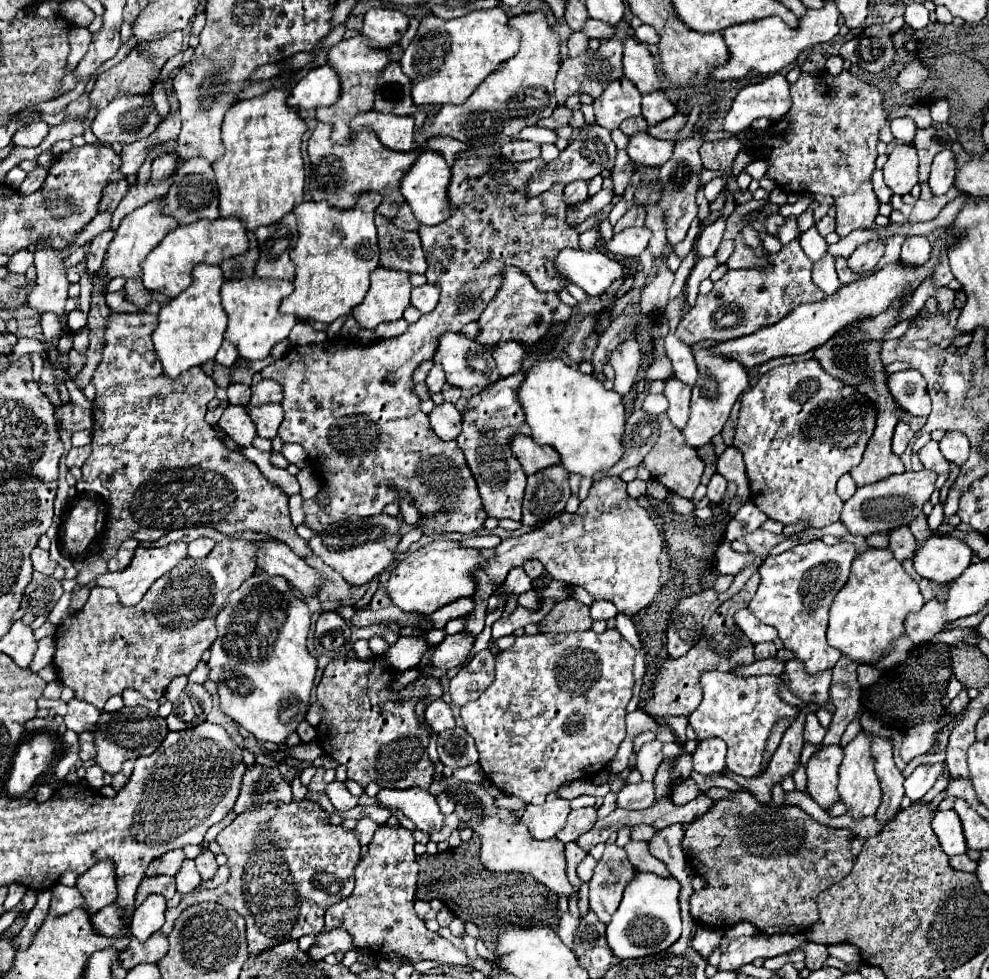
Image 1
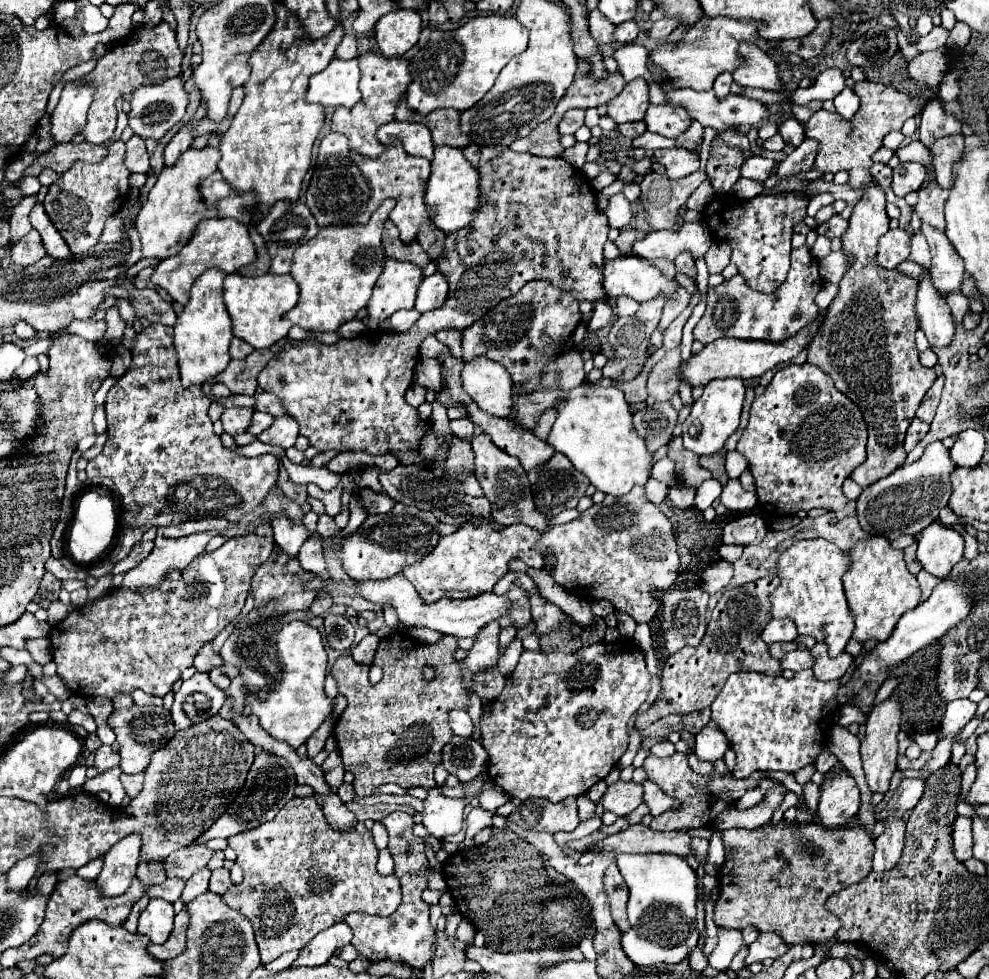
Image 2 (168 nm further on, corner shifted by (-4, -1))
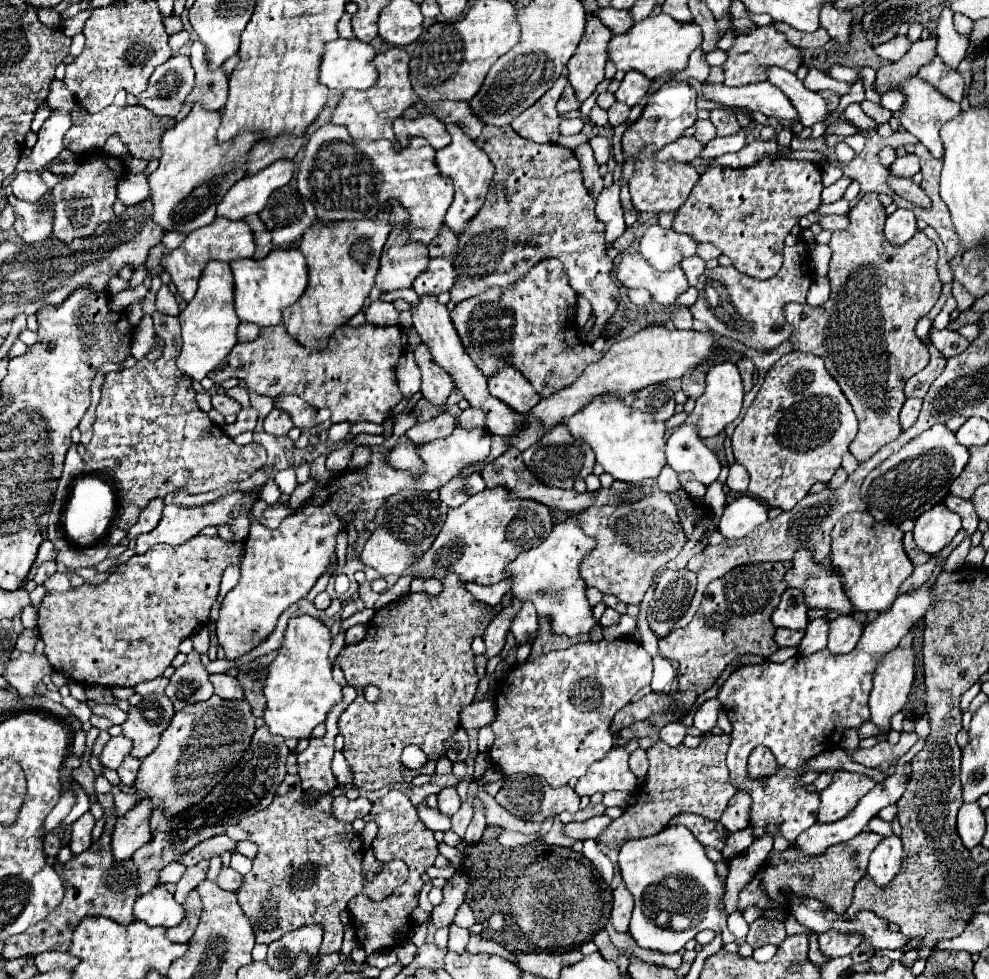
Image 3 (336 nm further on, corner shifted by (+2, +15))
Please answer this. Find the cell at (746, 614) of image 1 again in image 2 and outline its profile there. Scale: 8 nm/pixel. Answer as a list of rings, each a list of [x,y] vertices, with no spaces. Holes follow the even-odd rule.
[[[773,618],[765,630],[761,632],[761,638],[767,642],[767,644],[775,644],[775,642],[795,642],[799,636],[797,632],[797,626],[791,618]]]

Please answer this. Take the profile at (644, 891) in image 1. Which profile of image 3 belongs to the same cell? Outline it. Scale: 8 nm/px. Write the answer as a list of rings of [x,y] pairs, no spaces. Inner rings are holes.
[[[667,826],[655,836],[627,840],[619,850],[619,868],[625,886],[635,898],[629,934],[641,948],[679,952],[705,928],[721,930],[723,945],[735,940],[727,930],[725,910],[715,908],[725,886],[717,880],[715,864],[707,858],[705,848],[685,826]]]

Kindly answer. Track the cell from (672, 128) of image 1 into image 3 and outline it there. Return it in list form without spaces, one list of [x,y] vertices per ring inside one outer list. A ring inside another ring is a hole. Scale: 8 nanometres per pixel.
[[[697,120],[695,124],[693,124],[693,128],[695,128],[695,138],[701,142],[701,144],[707,144],[711,138],[715,138],[715,128],[713,128],[713,124],[709,122],[709,120]]]

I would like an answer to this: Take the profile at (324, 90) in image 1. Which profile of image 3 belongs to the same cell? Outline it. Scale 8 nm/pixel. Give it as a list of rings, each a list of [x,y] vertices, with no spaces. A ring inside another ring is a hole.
[[[337,38],[327,44],[319,66],[319,82],[327,88],[371,88],[377,70],[371,66],[375,50],[361,40]]]

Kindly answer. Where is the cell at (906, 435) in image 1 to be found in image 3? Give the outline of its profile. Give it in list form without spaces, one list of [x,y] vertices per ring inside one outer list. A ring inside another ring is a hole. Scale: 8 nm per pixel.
[[[907,398],[905,400],[905,404],[901,408],[901,426],[903,426],[903,430],[909,430],[915,424],[915,420],[919,416],[919,410],[921,410],[921,400],[919,398]]]

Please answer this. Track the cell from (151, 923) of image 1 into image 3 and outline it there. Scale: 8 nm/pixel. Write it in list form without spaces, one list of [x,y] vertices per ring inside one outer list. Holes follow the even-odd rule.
[[[157,884],[151,892],[135,900],[135,918],[147,922],[149,926],[171,928],[183,920],[183,908],[175,902],[173,894],[163,884]]]

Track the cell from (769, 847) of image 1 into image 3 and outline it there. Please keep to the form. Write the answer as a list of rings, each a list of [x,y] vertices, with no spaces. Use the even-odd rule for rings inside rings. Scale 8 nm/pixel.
[[[861,832],[859,836],[851,838],[849,842],[835,844],[835,848],[829,848],[827,852],[819,856],[803,856],[793,844],[779,852],[779,856],[771,856],[765,862],[765,876],[763,868],[755,872],[755,876],[743,886],[739,892],[737,908],[743,912],[749,906],[757,906],[761,910],[761,916],[767,918],[769,910],[783,910],[787,912],[787,896],[811,896],[819,902],[827,904],[829,908],[835,908],[837,912],[845,912],[851,904],[853,886],[859,882],[859,878],[867,872],[867,860],[871,850],[883,840],[883,836],[875,832]]]

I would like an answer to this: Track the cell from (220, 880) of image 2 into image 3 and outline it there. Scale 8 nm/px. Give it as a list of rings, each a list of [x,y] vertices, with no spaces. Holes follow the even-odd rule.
[[[223,866],[219,870],[219,876],[217,876],[217,886],[223,888],[223,890],[231,890],[231,892],[237,892],[237,888],[241,886],[241,874],[235,872],[233,868],[229,866]]]

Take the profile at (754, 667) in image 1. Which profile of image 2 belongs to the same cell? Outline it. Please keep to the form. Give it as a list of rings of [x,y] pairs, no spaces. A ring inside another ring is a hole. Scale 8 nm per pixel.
[[[795,650],[795,652],[789,652],[781,660],[781,666],[787,670],[793,670],[793,672],[813,668],[813,664],[815,664],[815,656],[811,654],[811,650]]]

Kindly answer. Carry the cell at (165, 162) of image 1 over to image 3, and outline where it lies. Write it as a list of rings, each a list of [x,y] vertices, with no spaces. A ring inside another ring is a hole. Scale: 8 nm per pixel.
[[[199,40],[191,44],[191,64],[195,68],[195,88],[187,96],[183,108],[177,114],[177,122],[183,120],[193,106],[203,106],[207,110],[221,110],[227,100],[227,76],[223,70],[209,70],[205,48]]]

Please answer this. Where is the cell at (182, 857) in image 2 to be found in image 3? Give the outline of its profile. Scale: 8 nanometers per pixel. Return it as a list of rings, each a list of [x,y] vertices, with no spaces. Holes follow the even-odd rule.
[[[221,834],[221,836],[213,836],[211,840],[205,840],[203,844],[197,844],[195,848],[191,848],[191,852],[185,852],[183,856],[181,856],[181,864],[183,866],[193,866],[193,864],[197,864],[197,862],[201,862],[201,860],[209,860],[209,858],[213,858],[213,856],[219,856],[221,852],[225,852],[225,850],[235,850],[235,840],[231,840],[231,838],[227,838],[225,834]]]

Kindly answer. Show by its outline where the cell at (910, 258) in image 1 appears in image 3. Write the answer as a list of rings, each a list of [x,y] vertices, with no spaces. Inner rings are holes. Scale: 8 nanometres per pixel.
[[[931,328],[929,340],[931,340],[931,344],[933,344],[945,358],[961,354],[970,344],[967,338],[963,338],[959,332],[953,332],[953,330],[949,330],[949,328],[945,328],[945,330],[935,330],[935,328]]]

